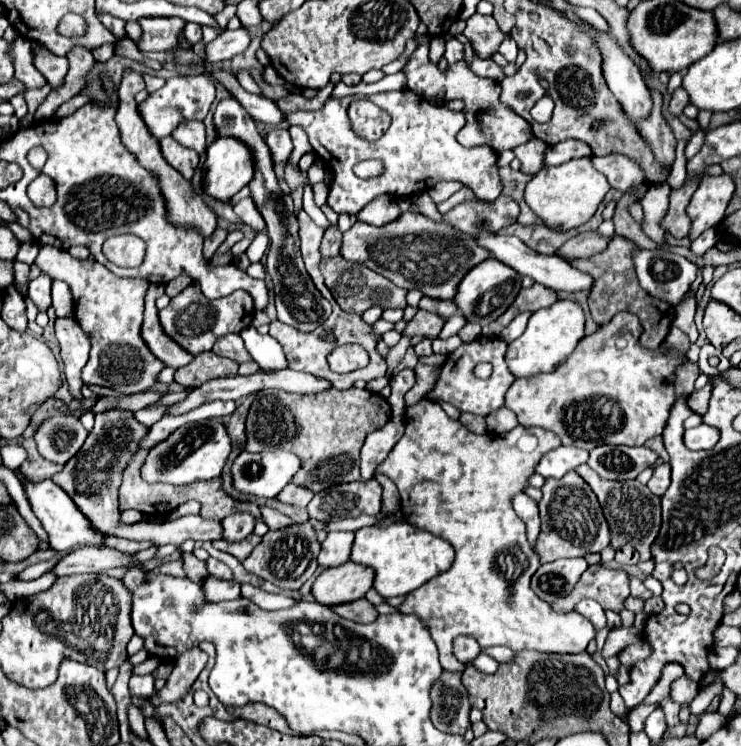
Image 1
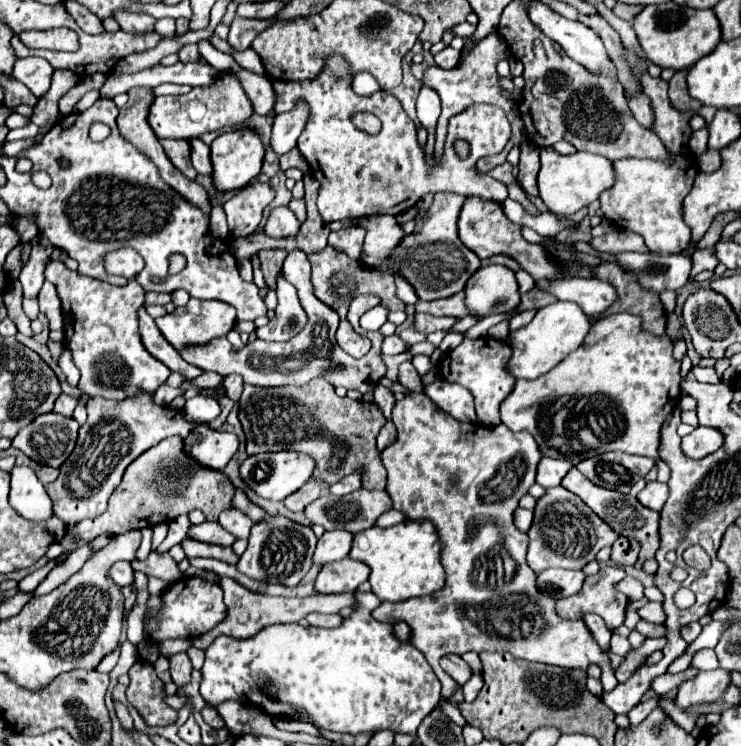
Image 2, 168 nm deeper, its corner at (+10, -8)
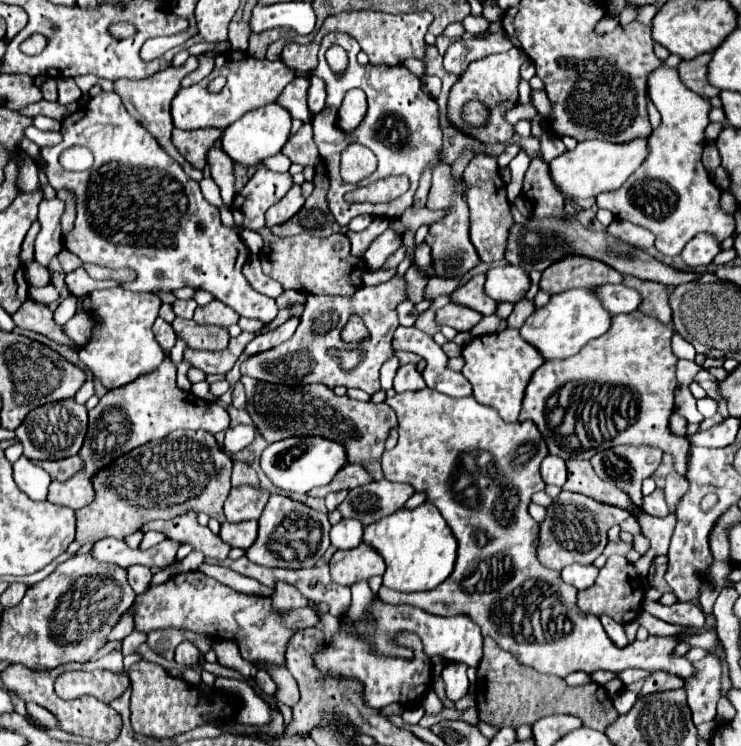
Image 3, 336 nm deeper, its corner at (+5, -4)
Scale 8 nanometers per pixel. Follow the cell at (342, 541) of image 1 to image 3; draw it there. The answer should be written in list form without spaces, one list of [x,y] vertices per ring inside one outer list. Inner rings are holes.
[[[342,519],[330,531],[332,547],[334,549],[354,549],[362,543],[362,533],[364,533],[364,527],[360,521]]]

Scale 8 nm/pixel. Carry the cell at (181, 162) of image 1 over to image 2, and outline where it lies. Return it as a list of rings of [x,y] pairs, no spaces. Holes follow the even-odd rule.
[[[161,139],[161,145],[165,153],[169,155],[171,163],[189,179],[197,177],[197,171],[191,165],[191,149],[189,149],[189,139]]]

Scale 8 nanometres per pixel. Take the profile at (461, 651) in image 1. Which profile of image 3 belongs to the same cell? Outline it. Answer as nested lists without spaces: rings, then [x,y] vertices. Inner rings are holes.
[[[454,661],[446,663],[446,667],[442,671],[442,677],[444,677],[444,683],[446,683],[448,699],[458,701],[458,699],[462,699],[468,693],[466,669],[468,669],[466,663],[454,663]]]

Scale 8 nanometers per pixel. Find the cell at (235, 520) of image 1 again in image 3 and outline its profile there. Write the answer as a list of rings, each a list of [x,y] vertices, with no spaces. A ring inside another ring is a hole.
[[[234,487],[224,503],[224,515],[230,523],[242,523],[242,521],[254,521],[260,517],[268,493],[254,487]]]

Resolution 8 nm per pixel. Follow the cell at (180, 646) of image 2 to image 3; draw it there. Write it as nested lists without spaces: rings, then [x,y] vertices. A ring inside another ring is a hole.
[[[214,641],[212,649],[216,653],[217,662],[224,667],[232,667],[246,679],[254,679],[256,667],[240,657],[240,647],[236,641]]]

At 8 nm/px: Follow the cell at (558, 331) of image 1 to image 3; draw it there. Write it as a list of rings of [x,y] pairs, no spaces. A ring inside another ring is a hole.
[[[568,289],[566,293],[552,295],[548,305],[536,309],[520,327],[520,337],[528,341],[538,353],[548,359],[566,359],[576,355],[590,339],[600,337],[610,327],[610,313],[602,309],[602,303],[590,289]]]

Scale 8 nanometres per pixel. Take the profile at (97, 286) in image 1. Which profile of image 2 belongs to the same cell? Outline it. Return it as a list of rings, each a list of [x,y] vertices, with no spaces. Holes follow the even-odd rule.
[[[51,261],[45,269],[47,281],[57,285],[61,311],[65,319],[65,343],[73,353],[73,361],[81,371],[79,389],[89,397],[125,399],[139,391],[155,391],[171,371],[157,361],[141,343],[137,313],[145,303],[145,291],[137,281],[123,287],[103,283],[93,277],[69,271],[61,261]]]

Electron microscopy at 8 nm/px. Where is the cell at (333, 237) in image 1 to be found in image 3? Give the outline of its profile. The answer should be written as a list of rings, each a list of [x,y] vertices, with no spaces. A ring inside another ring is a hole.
[[[316,171],[314,193],[306,199],[306,205],[290,221],[270,227],[270,231],[280,237],[298,233],[310,233],[312,237],[330,237],[332,233],[346,233],[346,227],[340,227],[332,217],[326,205],[326,193],[328,193],[328,177]]]

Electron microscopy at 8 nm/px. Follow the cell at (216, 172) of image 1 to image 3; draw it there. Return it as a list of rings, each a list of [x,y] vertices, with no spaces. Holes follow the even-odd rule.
[[[270,103],[262,109],[256,109],[254,113],[248,113],[246,117],[234,121],[230,127],[226,127],[226,131],[222,135],[222,149],[232,161],[236,161],[244,167],[252,167],[252,165],[262,163],[264,159],[280,153],[280,149],[284,147],[284,143],[288,139],[288,133],[290,133],[290,115],[280,105]]]

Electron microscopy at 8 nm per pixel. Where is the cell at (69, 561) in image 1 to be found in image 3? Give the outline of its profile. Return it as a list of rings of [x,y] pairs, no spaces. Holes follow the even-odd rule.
[[[132,565],[126,571],[128,571],[128,583],[134,589],[134,593],[136,595],[144,593],[146,587],[148,587],[148,583],[150,583],[150,579],[152,579],[150,569],[148,567],[142,567],[142,565]]]

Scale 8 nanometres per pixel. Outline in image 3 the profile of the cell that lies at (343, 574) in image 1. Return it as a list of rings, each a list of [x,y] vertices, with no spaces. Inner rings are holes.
[[[358,545],[348,551],[336,551],[330,559],[330,575],[338,585],[354,585],[384,573],[384,561],[368,545]]]

